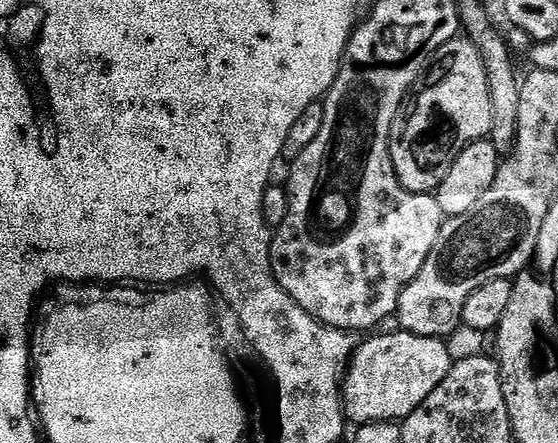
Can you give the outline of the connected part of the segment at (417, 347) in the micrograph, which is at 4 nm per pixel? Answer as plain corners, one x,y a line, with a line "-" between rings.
393,329
387,333
376,333
365,338
356,348
352,359
348,362
348,369
344,373
342,384
342,398
344,401
344,413
353,424
362,423
390,423
403,421
407,415
414,413
438,385
450,373
454,362
454,355
448,352
447,342
444,339
434,337
418,337
409,331

